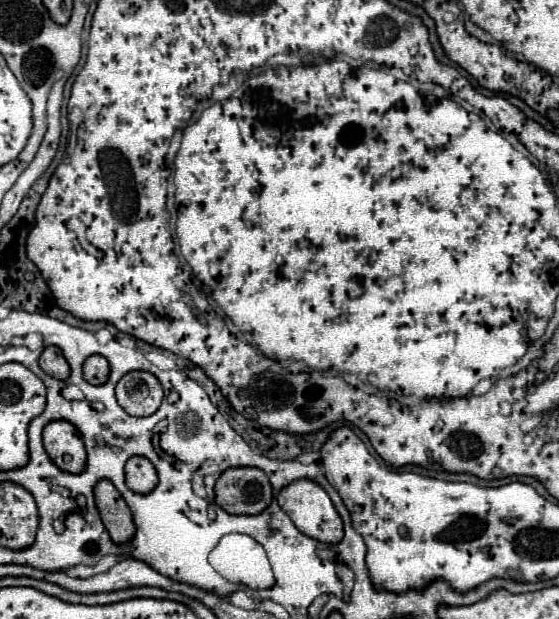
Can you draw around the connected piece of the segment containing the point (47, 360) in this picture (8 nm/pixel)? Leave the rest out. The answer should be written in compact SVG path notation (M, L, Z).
M45 346L39 358L39 366L43 372L47 372L57 380L65 380L69 376L69 364L57 346Z

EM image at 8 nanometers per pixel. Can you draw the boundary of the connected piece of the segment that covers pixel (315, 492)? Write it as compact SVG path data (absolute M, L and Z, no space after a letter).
M295 480L287 484L279 496L277 496L279 506L287 512L287 516L293 520L293 524L307 534L309 538L315 538L323 544L339 544L343 540L343 522L339 512L335 510L329 494L315 482L315 480Z

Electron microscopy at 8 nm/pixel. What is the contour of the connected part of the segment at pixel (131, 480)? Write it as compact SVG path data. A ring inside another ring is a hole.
M131 456L125 464L127 486L137 494L147 494L157 486L157 472L143 456Z

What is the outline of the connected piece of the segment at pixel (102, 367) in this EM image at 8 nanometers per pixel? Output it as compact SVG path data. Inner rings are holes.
M89 356L83 364L83 376L89 384L105 384L109 378L109 362L103 356Z

